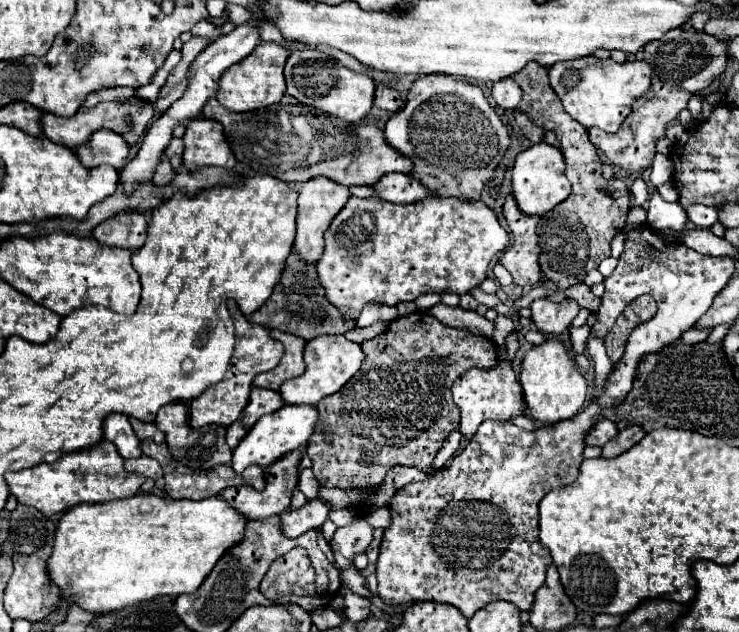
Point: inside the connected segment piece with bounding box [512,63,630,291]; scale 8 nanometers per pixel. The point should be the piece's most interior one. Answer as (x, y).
(574, 237)

